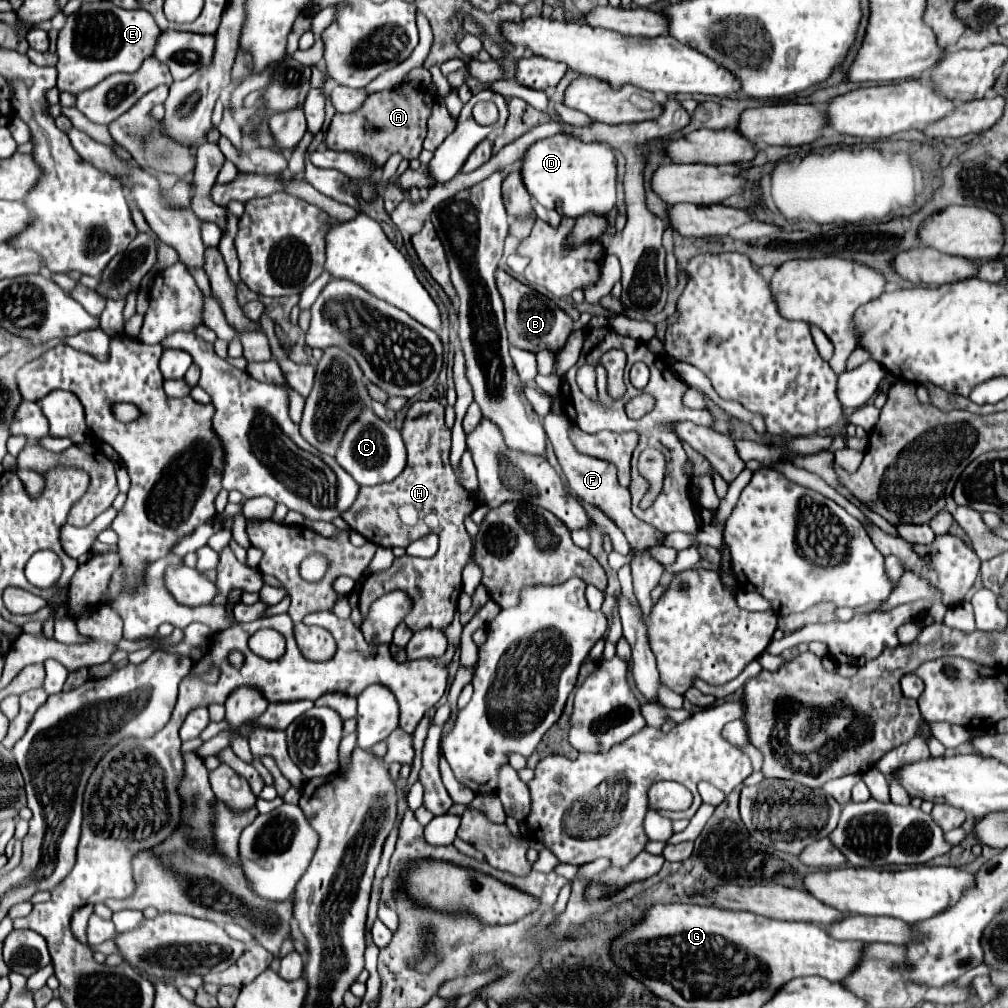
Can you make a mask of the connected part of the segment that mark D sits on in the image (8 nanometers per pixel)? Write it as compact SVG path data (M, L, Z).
M565 135L541 139L521 157L519 173L527 193L563 217L577 219L585 213L603 217L617 201L617 153L605 143L581 143Z

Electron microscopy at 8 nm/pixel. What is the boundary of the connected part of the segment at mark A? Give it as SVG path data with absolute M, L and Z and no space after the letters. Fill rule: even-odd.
M397 87L391 91L373 93L357 111L333 115L325 145L335 151L349 149L361 155L379 157L379 165L383 165L395 151L403 153L405 159L415 159L423 149L421 145L427 131L427 115L431 115L431 103L433 99L425 93L425 89Z

